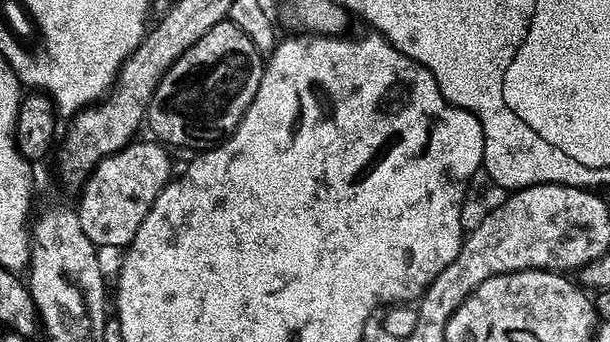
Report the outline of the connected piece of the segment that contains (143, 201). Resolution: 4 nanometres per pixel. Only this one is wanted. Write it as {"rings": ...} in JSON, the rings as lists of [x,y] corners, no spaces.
{"rings":[[[134,140],[118,153],[105,157],[79,190],[81,202],[76,202],[75,208],[83,235],[102,250],[121,251],[132,243],[135,231],[139,231],[143,219],[147,219],[147,211],[151,211],[155,199],[171,180],[170,150],[156,140],[141,140]]]}

